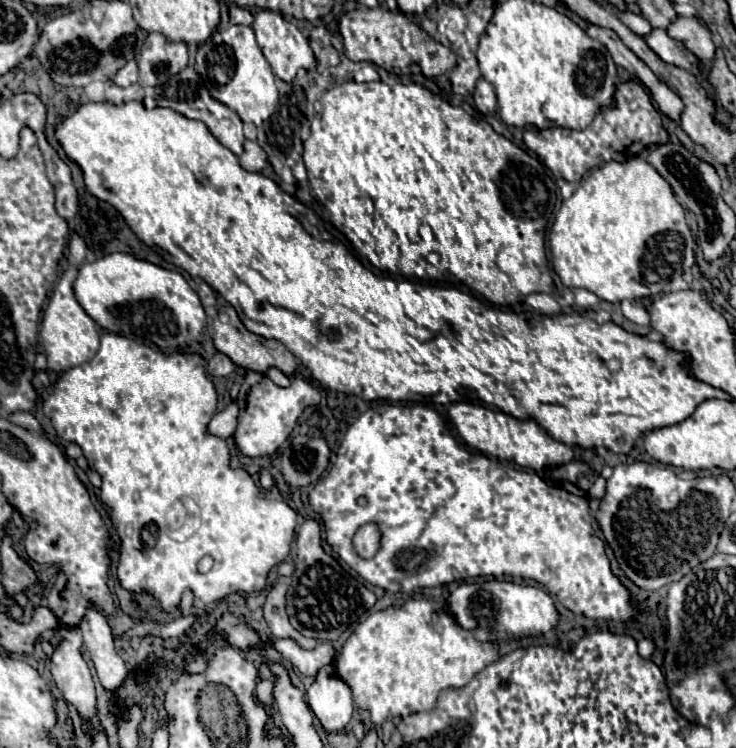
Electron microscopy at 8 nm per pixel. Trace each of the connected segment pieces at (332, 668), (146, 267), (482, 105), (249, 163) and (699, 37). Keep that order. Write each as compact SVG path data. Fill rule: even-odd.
M325 665L317 671L317 677L313 681L313 685L307 689L307 703L313 709L313 713L317 715L317 719L321 721L325 731L341 731L353 715L353 695L349 685L345 685L345 681L341 681L341 677L337 677L337 665Z
M109 253L93 263L85 261L79 267L73 291L85 313L103 329L161 349L181 349L199 341L207 325L203 305L181 273L141 261L129 253Z
M479 79L477 85L475 85L475 91L473 91L473 101L475 101L475 107L483 115L495 113L495 109L497 109L497 95L495 95L491 83L487 83L485 79Z
M245 141L243 147L245 147L245 151L239 157L239 165L249 171L263 171L263 167L267 165L265 151L255 141Z
M677 17L669 29L669 37L681 41L689 51L693 51L701 61L713 61L715 57L715 43L707 27L703 27L697 19Z

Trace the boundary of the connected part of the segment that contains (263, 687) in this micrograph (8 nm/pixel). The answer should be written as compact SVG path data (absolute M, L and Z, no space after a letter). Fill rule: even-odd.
M265 679L265 681L257 683L257 699L263 705L267 705L267 709L271 707L271 703L273 703L273 679Z

